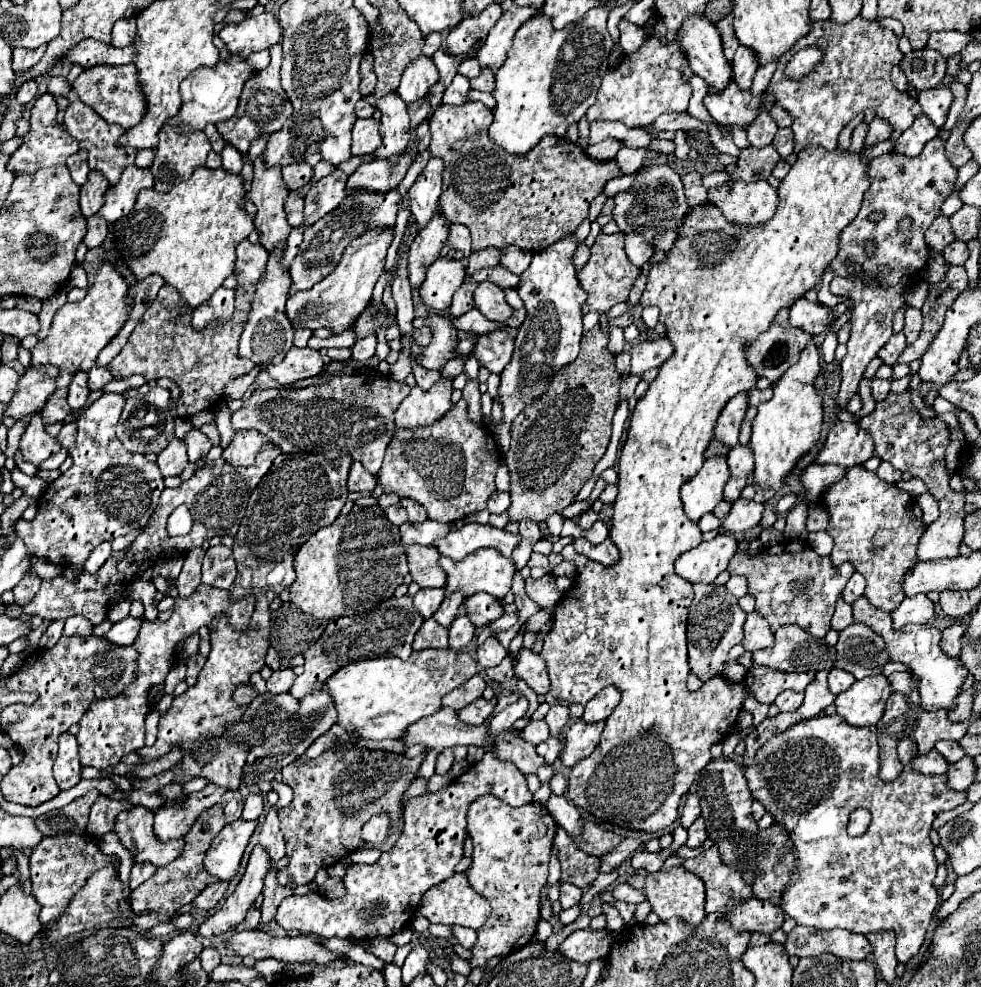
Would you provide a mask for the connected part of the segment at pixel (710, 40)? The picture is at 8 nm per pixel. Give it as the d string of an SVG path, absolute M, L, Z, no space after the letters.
M691 14L683 20L677 44L691 70L715 88L715 92L721 92L731 82L731 66L723 56L719 30L703 14Z

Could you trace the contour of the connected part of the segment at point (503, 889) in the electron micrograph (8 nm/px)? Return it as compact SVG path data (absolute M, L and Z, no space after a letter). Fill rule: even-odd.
M485 794L473 800L467 810L467 832L473 840L475 850L473 850L473 864L467 868L465 874L469 878L471 888L479 892L483 898L487 898L491 904L491 914L487 922L477 930L477 942L471 948L469 964L473 970L475 968L485 970L491 958L513 954L515 950L529 944L535 934L539 922L539 892L549 876L549 856L551 856L557 824L547 812L547 808L541 804L531 802L529 806L513 808L505 800L499 800L493 794Z

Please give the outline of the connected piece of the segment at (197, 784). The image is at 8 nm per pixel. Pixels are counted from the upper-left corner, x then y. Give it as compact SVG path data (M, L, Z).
M194 778L182 784L183 792L185 795L189 795L193 792L198 792L207 787L209 782L203 778Z

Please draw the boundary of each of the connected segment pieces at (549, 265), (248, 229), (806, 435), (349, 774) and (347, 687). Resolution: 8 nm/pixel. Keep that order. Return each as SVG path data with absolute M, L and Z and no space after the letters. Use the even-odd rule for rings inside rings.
M575 234L563 236L543 252L535 252L531 266L521 274L517 292L525 302L527 318L515 338L515 350L521 350L521 356L513 356L501 372L497 400L503 406L503 420L513 422L517 414L521 414L547 390L551 378L579 354L579 340L583 332L581 306L587 300L587 294L575 278L577 272L573 266L573 256L577 246L579 242Z
M205 166L165 194L141 190L135 208L111 224L117 258L129 266L137 282L159 274L179 292L181 304L189 310L199 308L233 274L235 248L255 230L241 202L243 192L241 176Z
M811 342L803 352L795 366L791 366L773 386L773 398L765 404L759 404L757 416L753 420L753 436L751 448L755 454L755 482L763 486L765 498L771 498L781 486L783 478L791 472L795 462L815 446L821 430L821 394L815 388L815 380L821 372L819 366L819 350L815 342Z
M357 748L343 756L335 756L331 750L325 750L309 764L289 764L283 768L283 782L293 788L293 800L289 806L279 810L281 832L289 858L289 864L277 872L279 884L283 888L309 884L317 870L329 868L353 850L363 848L365 842L359 838L361 826L377 812L387 812L393 822L391 834L385 840L385 852L389 852L403 832L403 794L417 776L423 760L425 752L415 758L389 756L389 752L383 752L377 758L375 750L361 752Z
M421 650L409 660L375 658L345 664L327 682L325 690L333 698L337 724L365 740L399 738L409 724L435 714L441 708L441 698L461 686L477 672L477 662L467 652Z

